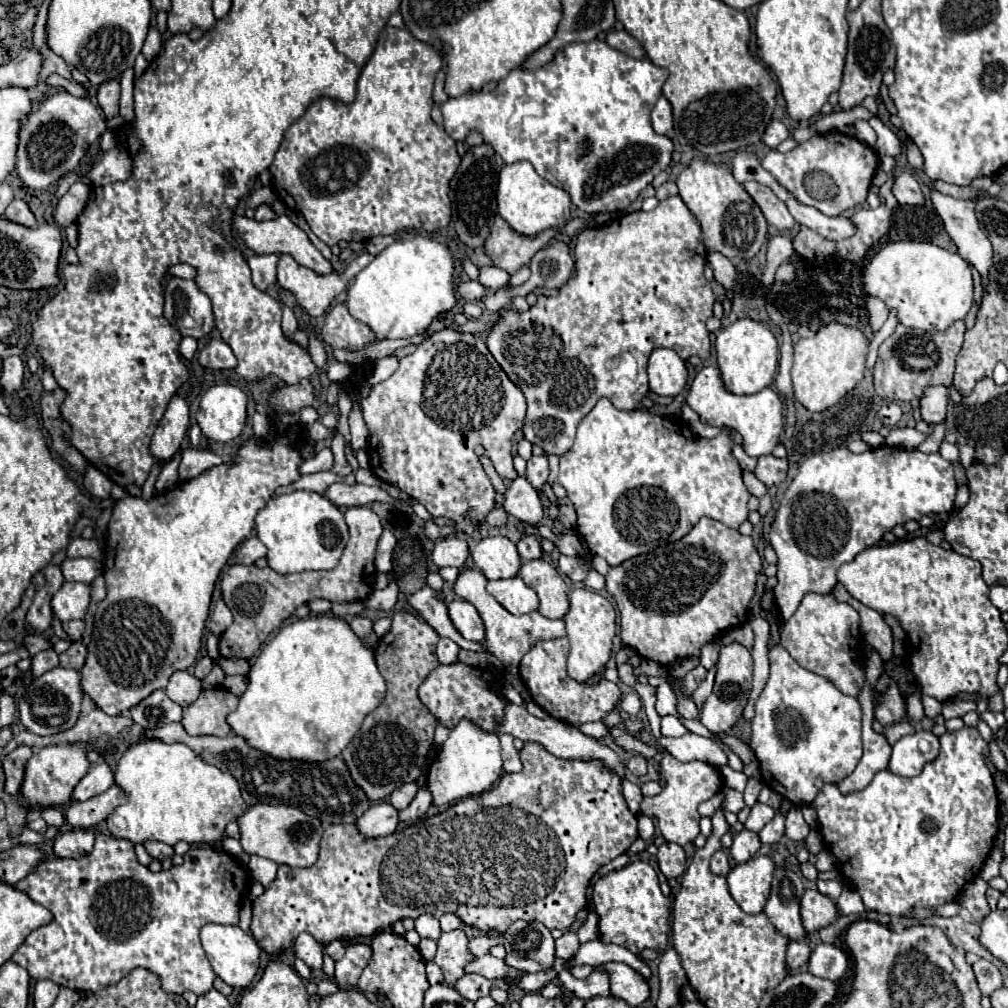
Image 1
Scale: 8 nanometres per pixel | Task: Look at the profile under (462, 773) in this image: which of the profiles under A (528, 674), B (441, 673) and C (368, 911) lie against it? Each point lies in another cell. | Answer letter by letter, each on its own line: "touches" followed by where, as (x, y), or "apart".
A: apart
B: touches (474, 724)
C: touches (474, 795)

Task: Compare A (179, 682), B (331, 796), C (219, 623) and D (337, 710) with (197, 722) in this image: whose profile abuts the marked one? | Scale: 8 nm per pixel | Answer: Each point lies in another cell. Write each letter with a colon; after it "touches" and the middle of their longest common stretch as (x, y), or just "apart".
A: touches (194, 701)
B: touches (202, 735)
C: apart
D: touches (228, 714)

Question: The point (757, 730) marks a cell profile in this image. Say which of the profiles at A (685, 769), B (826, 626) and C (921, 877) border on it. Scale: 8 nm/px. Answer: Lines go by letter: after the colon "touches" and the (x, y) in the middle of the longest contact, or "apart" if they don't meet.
A: apart
B: touches (816, 673)
C: touches (821, 790)

